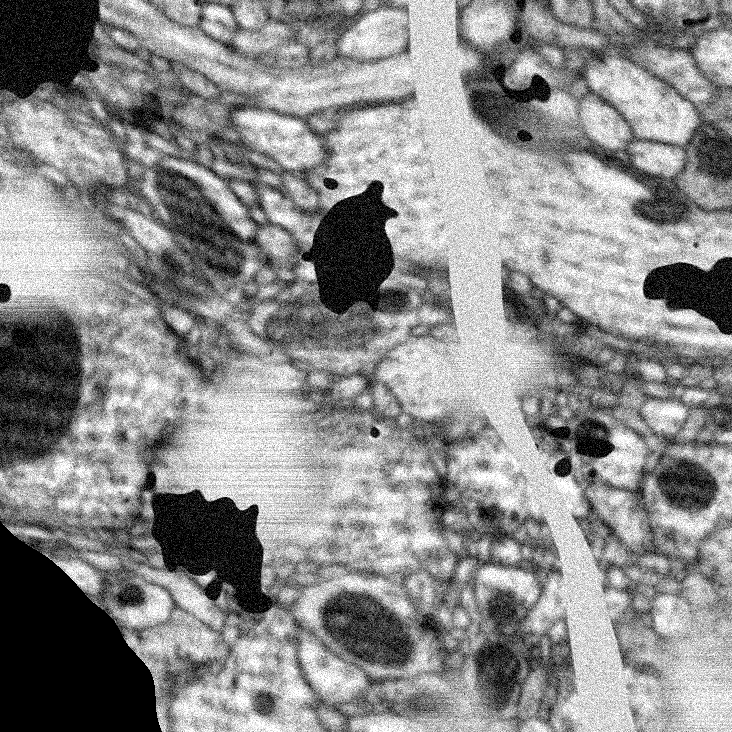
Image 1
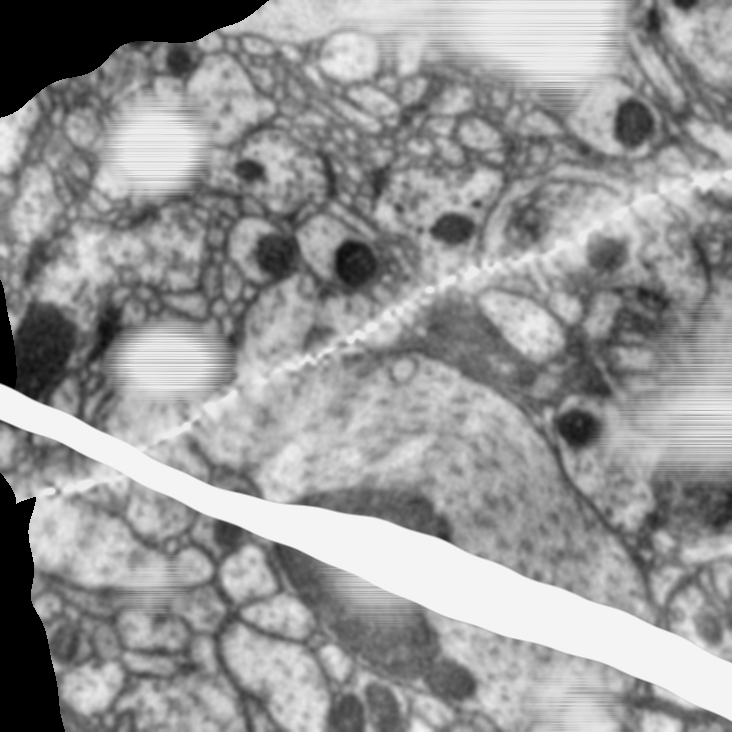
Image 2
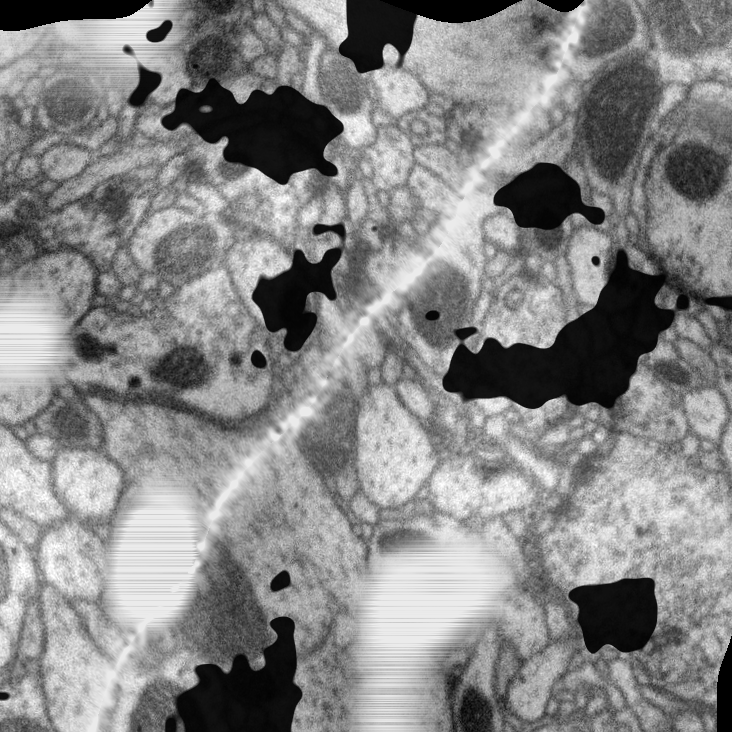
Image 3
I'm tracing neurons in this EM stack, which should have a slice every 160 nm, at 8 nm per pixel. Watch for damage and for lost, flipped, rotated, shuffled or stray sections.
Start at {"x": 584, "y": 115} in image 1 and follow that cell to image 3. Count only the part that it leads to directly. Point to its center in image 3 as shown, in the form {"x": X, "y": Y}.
{"x": 74, "y": 561}

